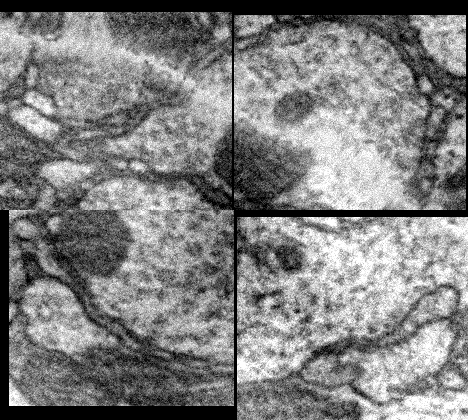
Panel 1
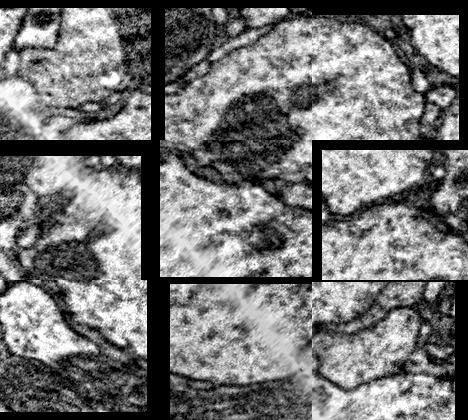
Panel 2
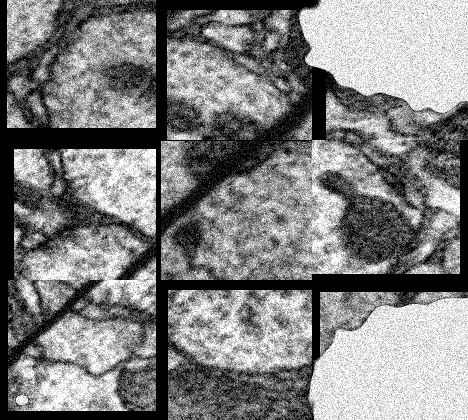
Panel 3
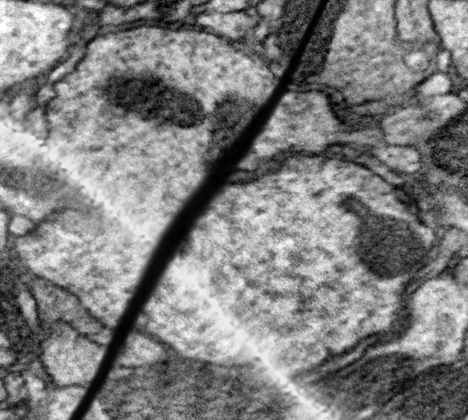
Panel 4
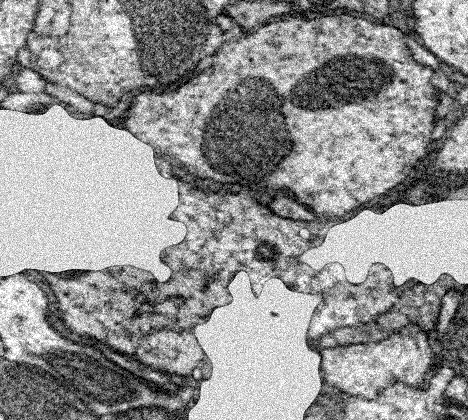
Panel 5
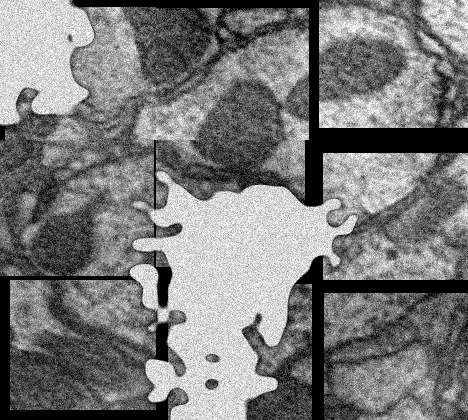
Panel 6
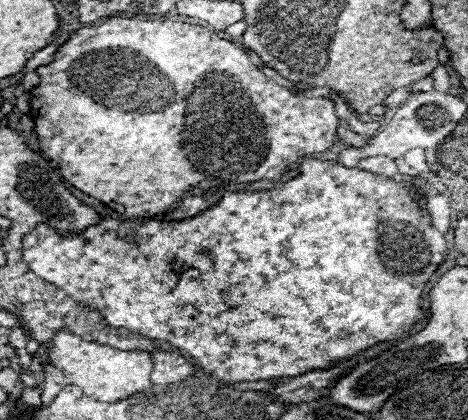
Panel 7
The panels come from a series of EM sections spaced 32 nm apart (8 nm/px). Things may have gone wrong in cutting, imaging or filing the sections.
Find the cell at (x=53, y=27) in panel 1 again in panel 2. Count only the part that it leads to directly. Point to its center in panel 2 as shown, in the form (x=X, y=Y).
(x=41, y=28)

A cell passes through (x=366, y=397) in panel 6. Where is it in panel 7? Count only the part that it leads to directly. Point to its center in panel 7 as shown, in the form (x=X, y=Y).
(x=104, y=374)

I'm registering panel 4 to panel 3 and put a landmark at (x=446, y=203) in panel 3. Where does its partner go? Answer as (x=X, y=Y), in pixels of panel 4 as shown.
(x=459, y=220)

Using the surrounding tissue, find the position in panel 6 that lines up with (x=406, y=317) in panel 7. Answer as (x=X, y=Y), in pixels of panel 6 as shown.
(x=70, y=306)

